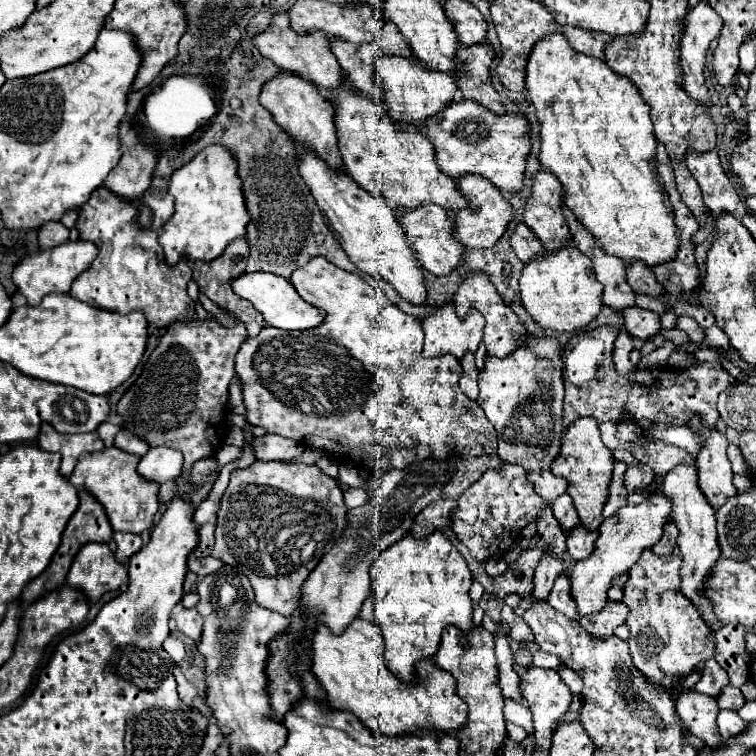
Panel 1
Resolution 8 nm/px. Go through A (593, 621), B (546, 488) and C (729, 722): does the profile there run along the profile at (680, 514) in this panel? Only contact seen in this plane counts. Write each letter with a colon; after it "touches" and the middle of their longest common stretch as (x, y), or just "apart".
A: apart
B: apart
C: apart

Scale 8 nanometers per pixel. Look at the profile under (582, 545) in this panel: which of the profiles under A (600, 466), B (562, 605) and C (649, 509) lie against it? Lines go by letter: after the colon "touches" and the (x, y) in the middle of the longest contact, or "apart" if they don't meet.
A: touches (587, 528)
B: apart
C: touches (593, 548)

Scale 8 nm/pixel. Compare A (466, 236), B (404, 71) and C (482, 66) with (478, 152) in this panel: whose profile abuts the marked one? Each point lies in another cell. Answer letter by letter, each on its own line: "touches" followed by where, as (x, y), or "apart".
A: touches (484, 178)
B: touches (438, 111)
C: touches (482, 105)

